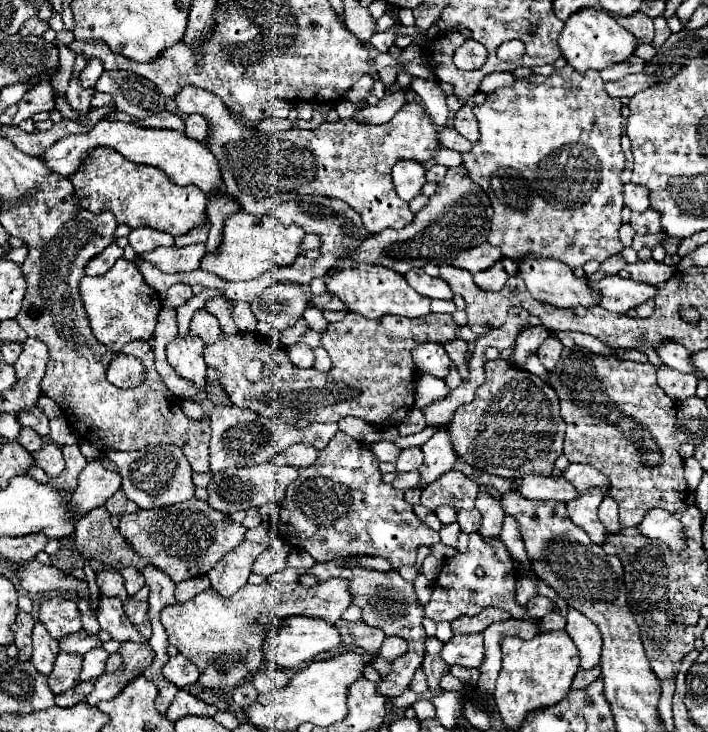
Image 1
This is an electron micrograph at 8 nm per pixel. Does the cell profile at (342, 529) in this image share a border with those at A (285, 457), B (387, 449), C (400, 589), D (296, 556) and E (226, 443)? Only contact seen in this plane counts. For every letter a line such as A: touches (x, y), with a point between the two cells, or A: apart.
A: touches (311, 463)
B: touches (372, 453)
C: touches (332, 559)
D: touches (305, 551)
E: touches (328, 442)

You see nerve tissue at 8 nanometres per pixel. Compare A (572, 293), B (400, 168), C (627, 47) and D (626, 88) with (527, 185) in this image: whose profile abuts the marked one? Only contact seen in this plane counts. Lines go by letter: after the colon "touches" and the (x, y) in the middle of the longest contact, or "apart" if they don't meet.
A: touches (547, 257)
B: apart
C: touches (580, 70)
D: touches (609, 93)

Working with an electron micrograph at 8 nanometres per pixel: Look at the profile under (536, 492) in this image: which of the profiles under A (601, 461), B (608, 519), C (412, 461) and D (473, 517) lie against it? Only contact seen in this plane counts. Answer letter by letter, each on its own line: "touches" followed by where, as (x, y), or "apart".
A: apart
B: apart
C: apart
D: apart

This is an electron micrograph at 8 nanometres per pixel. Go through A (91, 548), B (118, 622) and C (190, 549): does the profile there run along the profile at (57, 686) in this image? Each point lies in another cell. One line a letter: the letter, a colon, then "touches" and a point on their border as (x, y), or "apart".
A: apart
B: apart
C: apart

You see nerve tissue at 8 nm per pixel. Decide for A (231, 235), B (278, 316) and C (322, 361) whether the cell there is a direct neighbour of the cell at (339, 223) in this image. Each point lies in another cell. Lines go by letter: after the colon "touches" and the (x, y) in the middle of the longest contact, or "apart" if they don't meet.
A: touches (286, 224)
B: touches (300, 286)
C: apart

